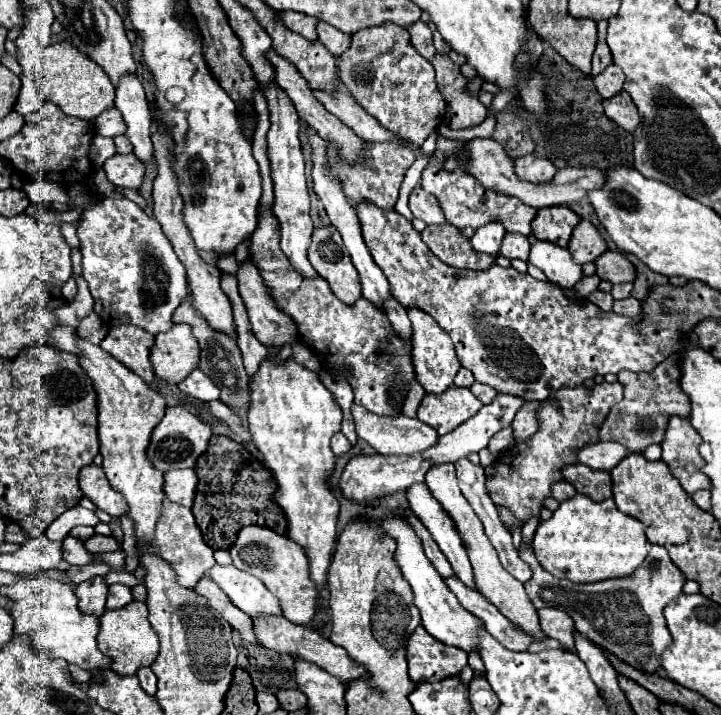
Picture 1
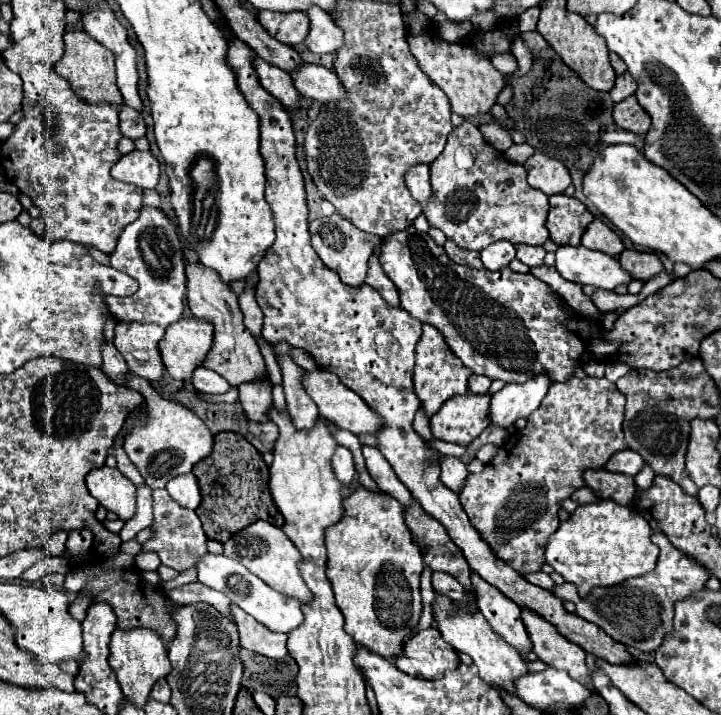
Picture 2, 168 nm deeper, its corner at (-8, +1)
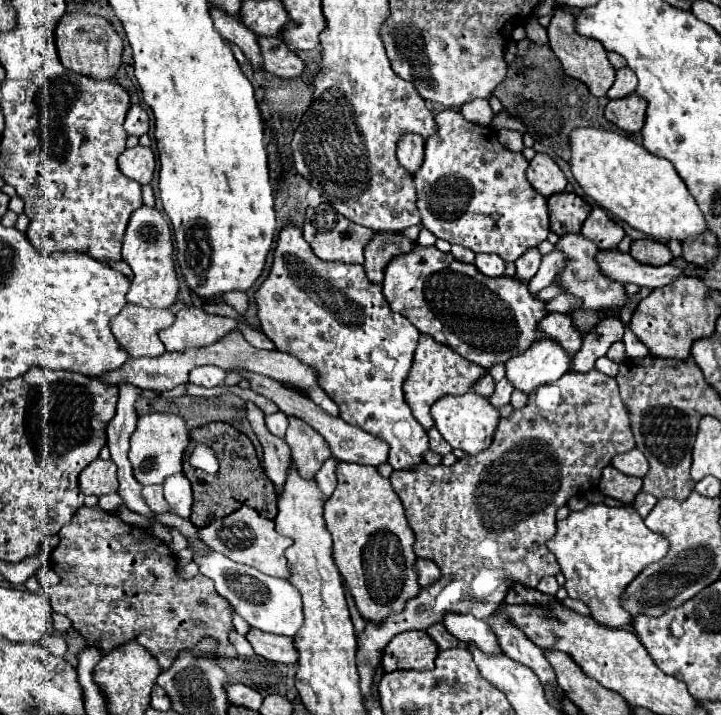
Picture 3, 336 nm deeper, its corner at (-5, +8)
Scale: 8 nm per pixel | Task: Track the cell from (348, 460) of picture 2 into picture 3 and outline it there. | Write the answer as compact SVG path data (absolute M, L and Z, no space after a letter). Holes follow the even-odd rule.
M331 457L331 461L325 461L325 465L321 467L321 471L315 475L315 483L317 487L321 489L323 497L331 497L331 493L335 491L335 485L337 485L337 477L335 477L335 467L337 467L337 459Z

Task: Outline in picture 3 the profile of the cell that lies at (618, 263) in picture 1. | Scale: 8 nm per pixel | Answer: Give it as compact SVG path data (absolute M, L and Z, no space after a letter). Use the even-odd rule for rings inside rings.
M653 239L633 241L629 253L633 255L633 259L637 259L639 263L645 263L645 265L667 265L673 261L673 253L669 251L669 247L661 241L653 241Z

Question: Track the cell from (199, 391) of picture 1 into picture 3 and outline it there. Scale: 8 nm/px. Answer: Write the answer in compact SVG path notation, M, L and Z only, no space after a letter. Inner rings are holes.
M205 365L205 367L193 369L193 371L189 373L189 381L195 383L195 385L201 385L201 387L217 387L217 385L223 385L225 375L227 375L227 373L225 373L223 369Z

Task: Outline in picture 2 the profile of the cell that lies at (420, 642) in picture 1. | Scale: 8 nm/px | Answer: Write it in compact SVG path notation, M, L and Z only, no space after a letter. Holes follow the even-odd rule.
M434 626L414 634L396 664L398 670L426 680L442 678L446 670L454 670L456 666L460 666L458 652L444 642L442 634Z

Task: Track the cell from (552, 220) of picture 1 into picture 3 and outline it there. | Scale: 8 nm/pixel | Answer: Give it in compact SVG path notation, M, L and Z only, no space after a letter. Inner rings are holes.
M557 193L555 197L547 199L547 207L551 231L559 237L567 233L579 233L583 221L591 211L591 205L575 193Z

